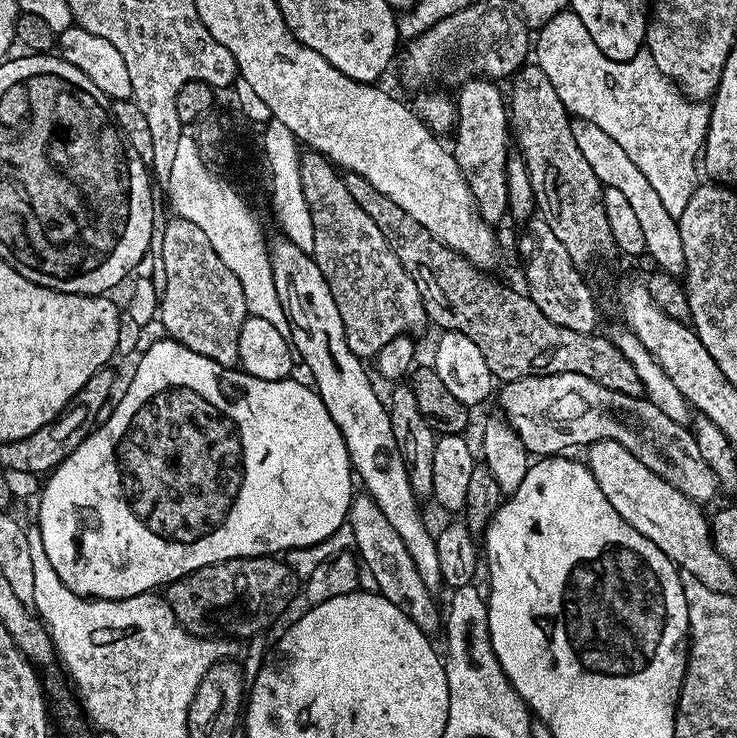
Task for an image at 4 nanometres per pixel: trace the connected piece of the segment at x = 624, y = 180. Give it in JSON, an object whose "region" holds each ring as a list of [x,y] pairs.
{"region":[[[574,118],[571,122],[571,130],[578,150],[585,155],[586,162],[589,163],[601,184],[605,188],[621,191],[629,199],[629,205],[637,215],[637,221],[641,224],[641,231],[645,237],[645,253],[658,262],[661,271],[675,276],[681,275],[684,270],[685,254],[682,249],[679,221],[677,217],[667,213],[662,198],[658,198],[654,186],[647,181],[646,174],[642,174],[642,170],[634,165],[626,150],[623,150],[610,134],[606,134],[595,124]]]}

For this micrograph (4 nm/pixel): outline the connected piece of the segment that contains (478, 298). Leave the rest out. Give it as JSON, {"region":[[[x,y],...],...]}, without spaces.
{"region":[[[344,172],[343,177],[351,197],[382,230],[390,250],[397,255],[406,274],[414,278],[414,286],[418,286],[418,294],[422,294],[429,321],[433,325],[436,323],[440,330],[466,334],[482,350],[486,364],[497,381],[550,374],[582,374],[582,378],[598,382],[598,386],[606,386],[606,390],[644,396],[643,384],[634,366],[607,335],[578,334],[578,330],[566,330],[566,326],[550,322],[550,318],[546,318],[546,314],[542,314],[542,310],[538,310],[523,291],[515,292],[491,280],[487,271],[475,268],[469,260],[438,242],[426,226],[410,218],[410,214],[406,214],[402,206],[390,202],[386,194],[378,194],[366,178],[353,172]]]}

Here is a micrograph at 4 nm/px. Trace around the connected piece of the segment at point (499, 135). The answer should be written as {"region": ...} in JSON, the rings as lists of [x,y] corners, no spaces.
{"region":[[[473,78],[459,85],[457,96],[454,96],[456,122],[454,135],[456,141],[450,144],[452,157],[458,162],[458,170],[462,170],[462,178],[466,178],[466,186],[470,186],[470,194],[476,203],[476,211],[487,224],[499,225],[503,216],[509,215],[508,191],[506,190],[506,170],[508,169],[508,140],[510,141],[510,117],[505,93],[500,93],[501,85],[488,78]]]}

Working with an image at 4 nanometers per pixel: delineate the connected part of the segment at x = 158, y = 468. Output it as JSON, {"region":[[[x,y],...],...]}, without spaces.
{"region":[[[163,339],[154,341],[148,349],[145,347],[139,353],[140,361],[132,372],[132,381],[121,394],[120,401],[119,396],[115,401],[116,409],[114,404],[111,411],[85,438],[82,446],[78,446],[78,450],[74,450],[74,454],[63,460],[43,481],[45,484],[44,493],[40,496],[38,527],[42,534],[42,546],[46,546],[47,567],[76,596],[97,600],[125,600],[143,592],[155,593],[174,581],[189,576],[202,566],[221,564],[247,556],[284,554],[280,552],[321,545],[336,530],[344,528],[348,519],[354,497],[352,463],[348,457],[346,442],[338,426],[334,426],[334,418],[330,418],[330,410],[326,410],[315,387],[307,383],[299,384],[296,378],[266,382],[262,378],[254,378],[239,367],[227,368],[219,365],[218,362],[187,349],[176,340]]]}

